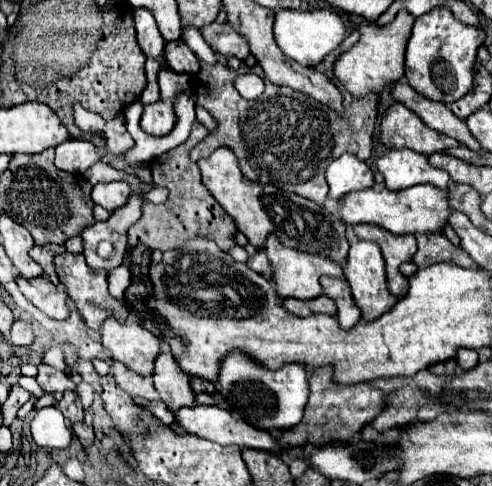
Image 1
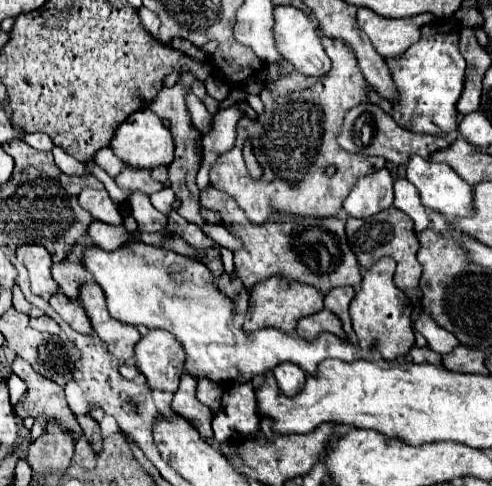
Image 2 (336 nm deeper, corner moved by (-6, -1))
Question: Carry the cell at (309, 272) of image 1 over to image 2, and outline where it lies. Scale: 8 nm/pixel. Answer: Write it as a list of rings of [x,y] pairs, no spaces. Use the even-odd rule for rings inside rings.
[[[270,276],[264,282],[258,282],[250,290],[250,308],[246,312],[244,330],[258,330],[258,328],[280,328],[284,332],[294,332],[296,320],[300,316],[308,316],[312,312],[320,312],[324,308],[324,296],[320,290],[308,284],[300,284],[296,280],[286,280],[282,276]]]

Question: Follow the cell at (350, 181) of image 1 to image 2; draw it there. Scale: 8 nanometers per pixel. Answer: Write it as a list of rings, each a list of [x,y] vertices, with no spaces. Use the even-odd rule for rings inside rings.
[[[386,168],[360,176],[352,192],[344,200],[342,208],[354,218],[370,218],[380,210],[386,210],[394,202],[392,176]]]

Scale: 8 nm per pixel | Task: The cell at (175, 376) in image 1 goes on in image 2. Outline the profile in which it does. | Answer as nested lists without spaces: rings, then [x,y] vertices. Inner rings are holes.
[[[182,374],[180,376],[180,386],[174,392],[174,400],[172,400],[172,410],[182,416],[184,420],[188,420],[202,438],[210,440],[212,438],[212,412],[208,406],[204,406],[198,398],[196,398],[196,384],[198,380],[190,374]]]

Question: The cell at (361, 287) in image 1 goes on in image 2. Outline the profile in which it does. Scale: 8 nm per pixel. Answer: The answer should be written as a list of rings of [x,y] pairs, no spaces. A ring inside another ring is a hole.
[[[388,256],[380,258],[370,270],[364,272],[362,286],[350,304],[350,316],[360,348],[370,348],[372,344],[376,344],[376,350],[382,354],[382,358],[390,358],[390,360],[408,354],[408,350],[414,344],[412,322],[408,318],[412,304],[408,296],[392,282],[394,268],[396,262],[392,258]]]

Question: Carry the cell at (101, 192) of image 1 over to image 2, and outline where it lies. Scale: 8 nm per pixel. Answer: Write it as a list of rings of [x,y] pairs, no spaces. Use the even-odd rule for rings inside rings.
[[[84,188],[78,196],[80,206],[84,210],[88,210],[96,220],[112,224],[112,226],[120,226],[122,224],[122,216],[118,212],[118,206],[112,202],[112,198],[108,196],[106,190],[94,190],[94,188]]]

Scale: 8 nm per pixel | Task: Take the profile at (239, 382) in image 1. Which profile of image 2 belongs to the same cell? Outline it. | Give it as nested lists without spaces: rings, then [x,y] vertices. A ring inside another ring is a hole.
[[[280,362],[278,366],[274,366],[272,374],[274,374],[276,382],[278,382],[280,394],[284,394],[284,396],[290,396],[292,398],[292,396],[296,396],[304,388],[306,374],[294,362]]]

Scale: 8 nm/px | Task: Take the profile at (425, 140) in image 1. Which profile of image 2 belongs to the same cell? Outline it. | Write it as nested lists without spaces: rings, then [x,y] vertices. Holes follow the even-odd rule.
[[[364,102],[348,112],[344,118],[342,132],[338,136],[338,144],[348,152],[368,154],[368,156],[382,156],[394,164],[406,164],[410,154],[418,154],[422,158],[430,158],[432,152],[442,150],[448,146],[448,140],[444,136],[432,136],[432,134],[416,134],[412,130],[406,130],[398,126],[380,106],[372,102]]]

